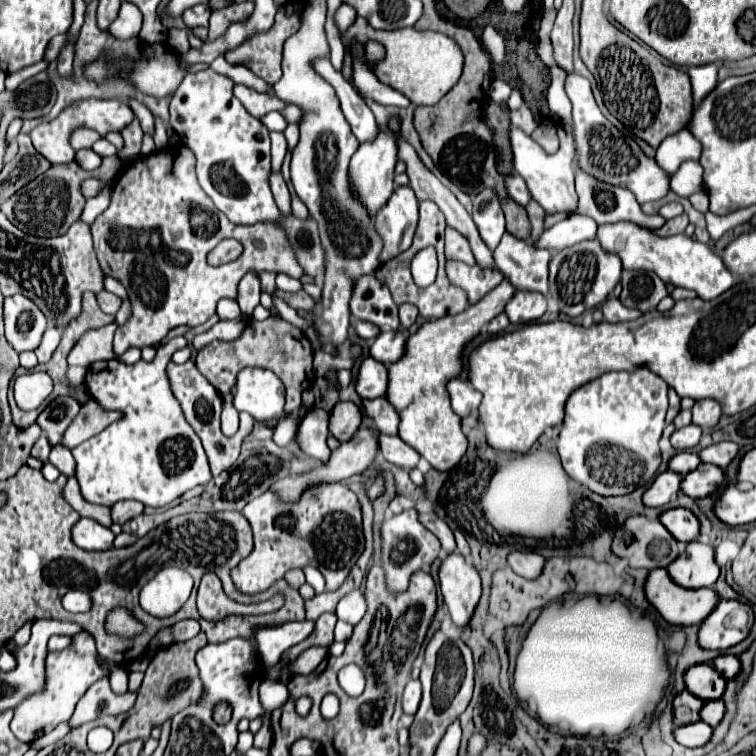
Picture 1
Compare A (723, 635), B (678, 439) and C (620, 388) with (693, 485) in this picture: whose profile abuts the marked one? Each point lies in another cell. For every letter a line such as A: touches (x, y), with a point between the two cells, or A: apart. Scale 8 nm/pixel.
A: apart
B: apart
C: apart

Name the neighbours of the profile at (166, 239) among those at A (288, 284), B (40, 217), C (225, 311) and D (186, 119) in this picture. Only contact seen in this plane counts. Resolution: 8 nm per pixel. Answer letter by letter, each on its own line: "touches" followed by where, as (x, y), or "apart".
A: touches (289, 275)
B: touches (118, 170)
C: touches (222, 298)
D: touches (237, 223)

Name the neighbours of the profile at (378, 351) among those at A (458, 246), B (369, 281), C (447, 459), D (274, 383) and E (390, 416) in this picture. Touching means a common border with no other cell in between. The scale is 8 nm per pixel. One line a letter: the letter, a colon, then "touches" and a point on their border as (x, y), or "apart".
A: apart
B: touches (390, 330)
C: touches (399, 355)
D: apart
E: apart

